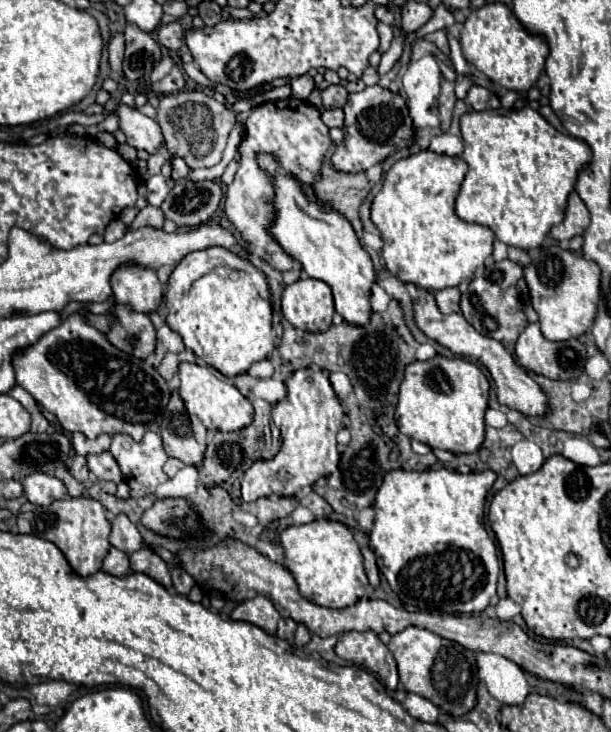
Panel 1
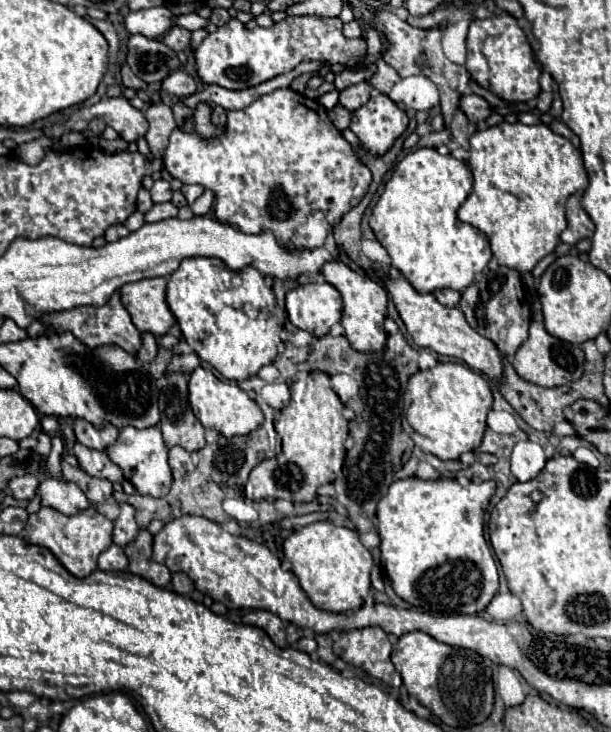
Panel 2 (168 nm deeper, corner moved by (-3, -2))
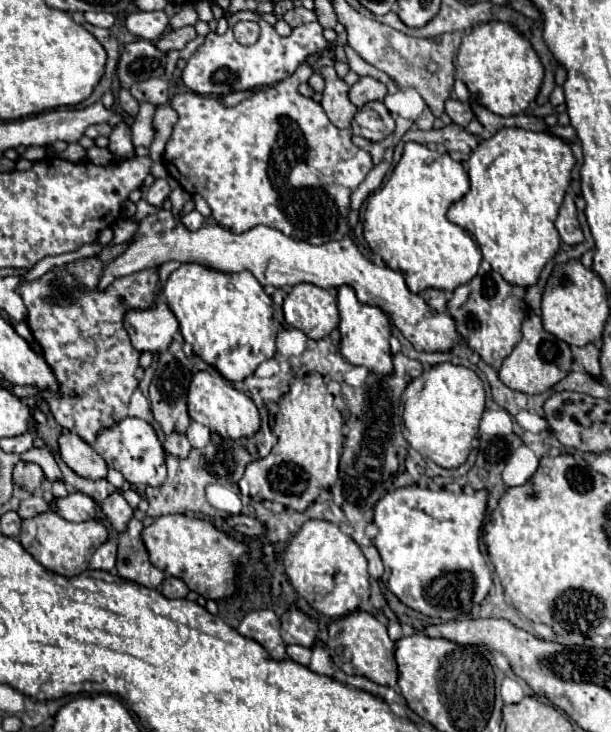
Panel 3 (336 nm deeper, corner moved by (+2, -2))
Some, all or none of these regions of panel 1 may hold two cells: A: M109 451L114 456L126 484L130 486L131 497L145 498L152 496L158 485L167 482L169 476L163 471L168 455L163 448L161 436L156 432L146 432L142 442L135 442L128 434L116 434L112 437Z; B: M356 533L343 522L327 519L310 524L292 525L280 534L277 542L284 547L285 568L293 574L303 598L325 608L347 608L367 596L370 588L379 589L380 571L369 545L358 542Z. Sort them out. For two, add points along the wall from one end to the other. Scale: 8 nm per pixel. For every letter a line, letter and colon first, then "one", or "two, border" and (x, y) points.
A: one
B: two, border (360, 544), (363, 570), (370, 587)

